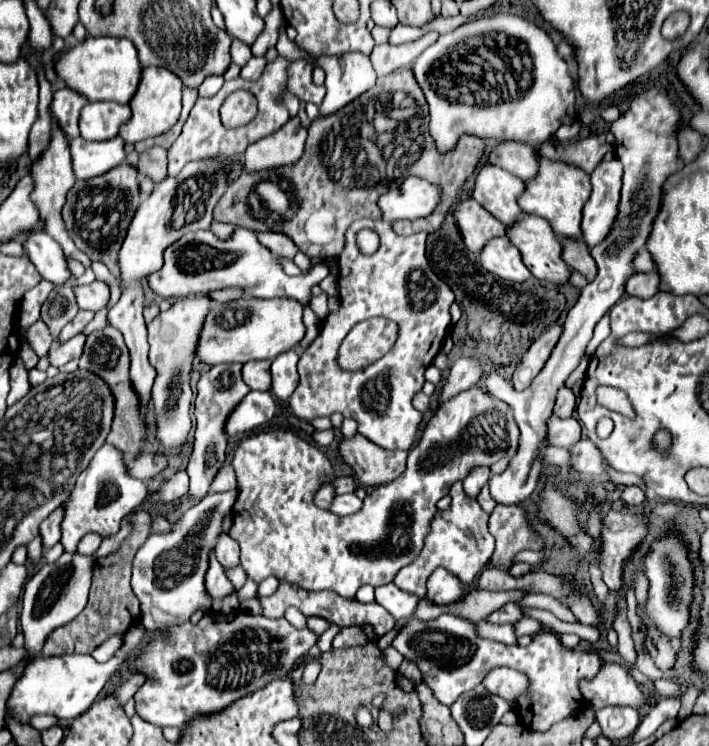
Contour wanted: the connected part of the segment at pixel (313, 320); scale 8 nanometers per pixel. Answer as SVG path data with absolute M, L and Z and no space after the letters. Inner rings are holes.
M309 305L303 308L303 323L306 327L306 334L300 342L300 346L305 350L315 340L321 329L321 322Z

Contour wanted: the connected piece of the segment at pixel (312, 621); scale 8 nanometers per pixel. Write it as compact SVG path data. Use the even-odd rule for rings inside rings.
M310 616L308 618L308 628L314 632L314 634L324 634L328 628L330 628L330 622L324 620L324 618L318 618L318 616Z

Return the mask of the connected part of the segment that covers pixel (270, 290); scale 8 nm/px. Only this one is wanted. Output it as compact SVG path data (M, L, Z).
M236 228L236 232L232 234L230 240L218 240L210 230L198 230L198 232L184 234L178 242L170 244L164 250L164 266L158 272L152 272L146 280L148 280L150 290L162 298L186 298L186 296L202 294L208 290L240 286L246 290L248 296L256 296L256 298L286 296L286 298L298 300L300 304L308 304L310 288L314 284L319 284L329 274L328 262L330 260L331 258L325 258L321 263L314 265L311 272L306 275L288 276L288 274L284 274L284 270L280 268L276 258L270 254L270 250L266 250L260 242L256 242L256 234L252 230Z

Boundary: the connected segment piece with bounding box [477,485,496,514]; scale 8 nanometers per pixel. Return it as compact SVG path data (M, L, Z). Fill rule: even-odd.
M485 485L479 495L477 496L478 503L480 504L481 508L488 514L491 514L492 510L496 506L496 502L492 499L489 492L489 486Z

